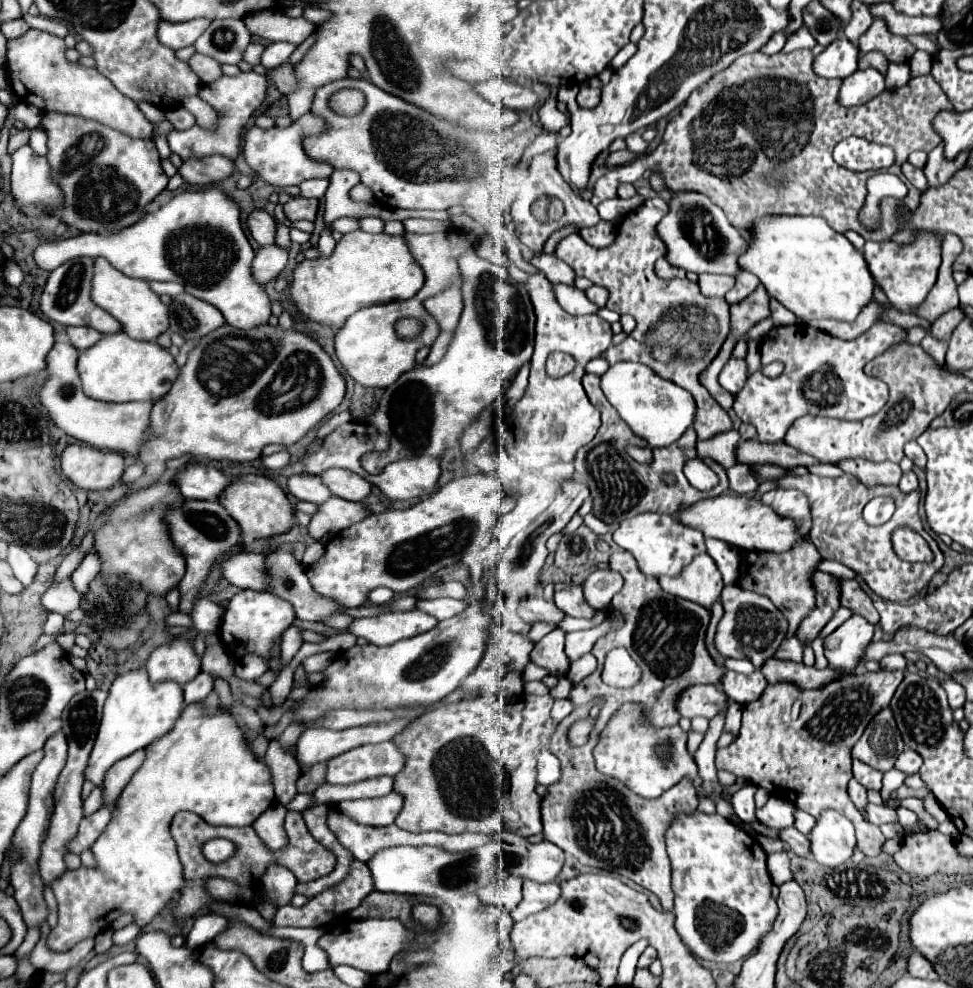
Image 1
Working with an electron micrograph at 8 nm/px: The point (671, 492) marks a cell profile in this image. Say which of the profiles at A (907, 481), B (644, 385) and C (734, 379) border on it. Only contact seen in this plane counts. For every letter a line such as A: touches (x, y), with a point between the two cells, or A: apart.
A: apart
B: touches (619, 414)
C: apart

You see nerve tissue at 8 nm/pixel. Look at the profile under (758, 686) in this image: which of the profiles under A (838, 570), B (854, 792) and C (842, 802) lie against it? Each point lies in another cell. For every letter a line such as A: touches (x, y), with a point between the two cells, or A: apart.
A: apart
B: apart
C: touches (757, 698)

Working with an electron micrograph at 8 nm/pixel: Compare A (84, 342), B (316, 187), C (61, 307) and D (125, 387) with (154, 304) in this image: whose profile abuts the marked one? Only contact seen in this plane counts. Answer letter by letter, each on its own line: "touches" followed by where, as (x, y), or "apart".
A: apart
B: apart
C: touches (96, 303)
D: touches (136, 339)

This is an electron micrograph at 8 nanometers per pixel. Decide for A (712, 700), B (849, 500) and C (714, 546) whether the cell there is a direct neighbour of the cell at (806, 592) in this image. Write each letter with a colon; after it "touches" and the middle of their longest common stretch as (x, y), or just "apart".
A: apart
B: touches (816, 549)
C: touches (738, 568)

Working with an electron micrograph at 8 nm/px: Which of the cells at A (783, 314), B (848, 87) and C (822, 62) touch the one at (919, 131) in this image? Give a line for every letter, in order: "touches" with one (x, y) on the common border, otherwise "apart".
A: apart
B: touches (857, 104)
C: touches (822, 75)

